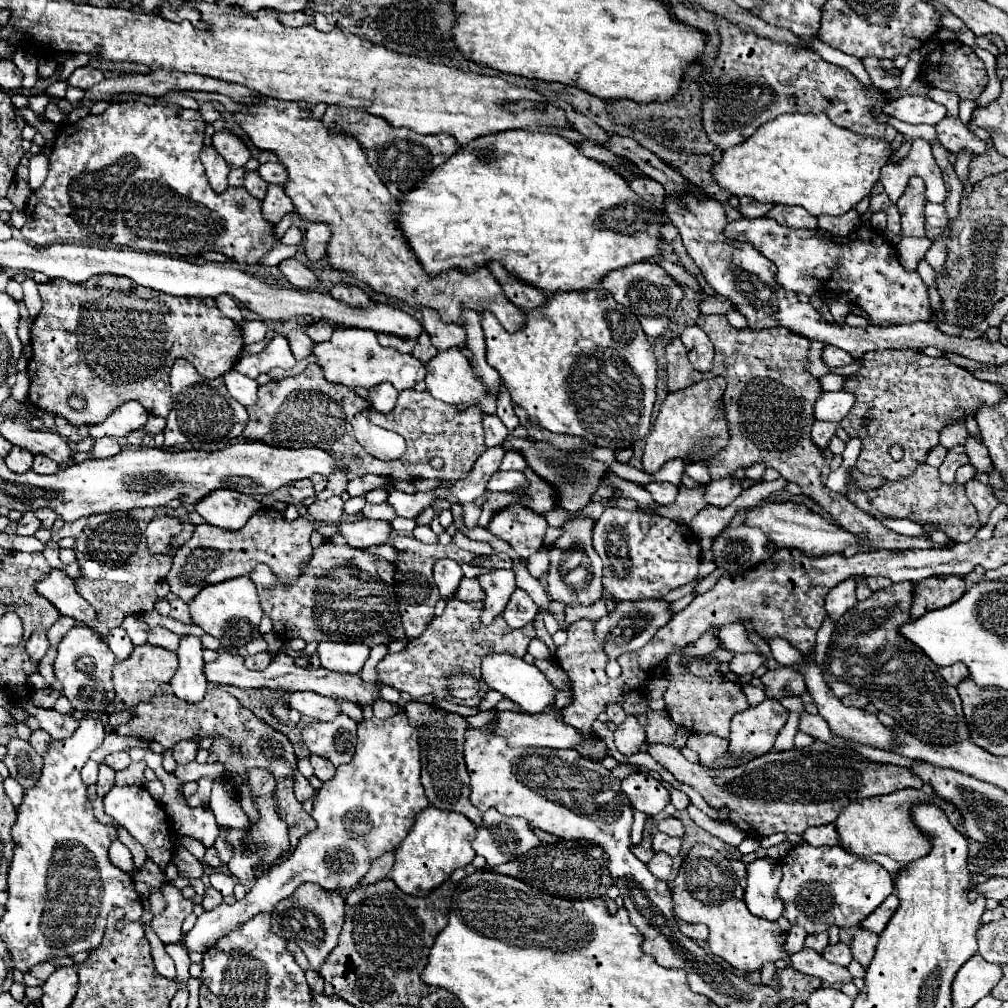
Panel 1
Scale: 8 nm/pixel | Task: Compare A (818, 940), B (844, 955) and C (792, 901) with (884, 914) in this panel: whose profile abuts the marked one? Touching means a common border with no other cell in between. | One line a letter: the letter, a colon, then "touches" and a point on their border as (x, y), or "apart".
A: apart
B: apart
C: touches (876, 908)

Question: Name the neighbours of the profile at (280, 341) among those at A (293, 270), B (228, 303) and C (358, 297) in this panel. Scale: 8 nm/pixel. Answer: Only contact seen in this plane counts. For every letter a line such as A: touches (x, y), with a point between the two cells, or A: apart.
A: apart
B: apart
C: apart

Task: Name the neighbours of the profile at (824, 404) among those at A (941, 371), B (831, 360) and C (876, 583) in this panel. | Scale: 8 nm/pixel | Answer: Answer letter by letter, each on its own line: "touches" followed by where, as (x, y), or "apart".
A: touches (853, 403)
B: apart
C: apart

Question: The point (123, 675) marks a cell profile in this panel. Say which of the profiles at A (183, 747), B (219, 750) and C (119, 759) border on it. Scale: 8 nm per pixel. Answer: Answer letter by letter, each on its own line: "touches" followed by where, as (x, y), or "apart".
A: apart
B: touches (154, 694)
C: apart

